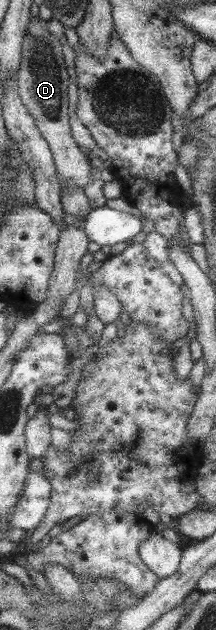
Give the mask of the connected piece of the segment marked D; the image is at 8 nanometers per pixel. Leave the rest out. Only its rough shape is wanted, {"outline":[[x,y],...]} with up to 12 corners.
{"outline":[[28,18],[17,91],[60,189],[94,170],[70,137],[59,40]]}

